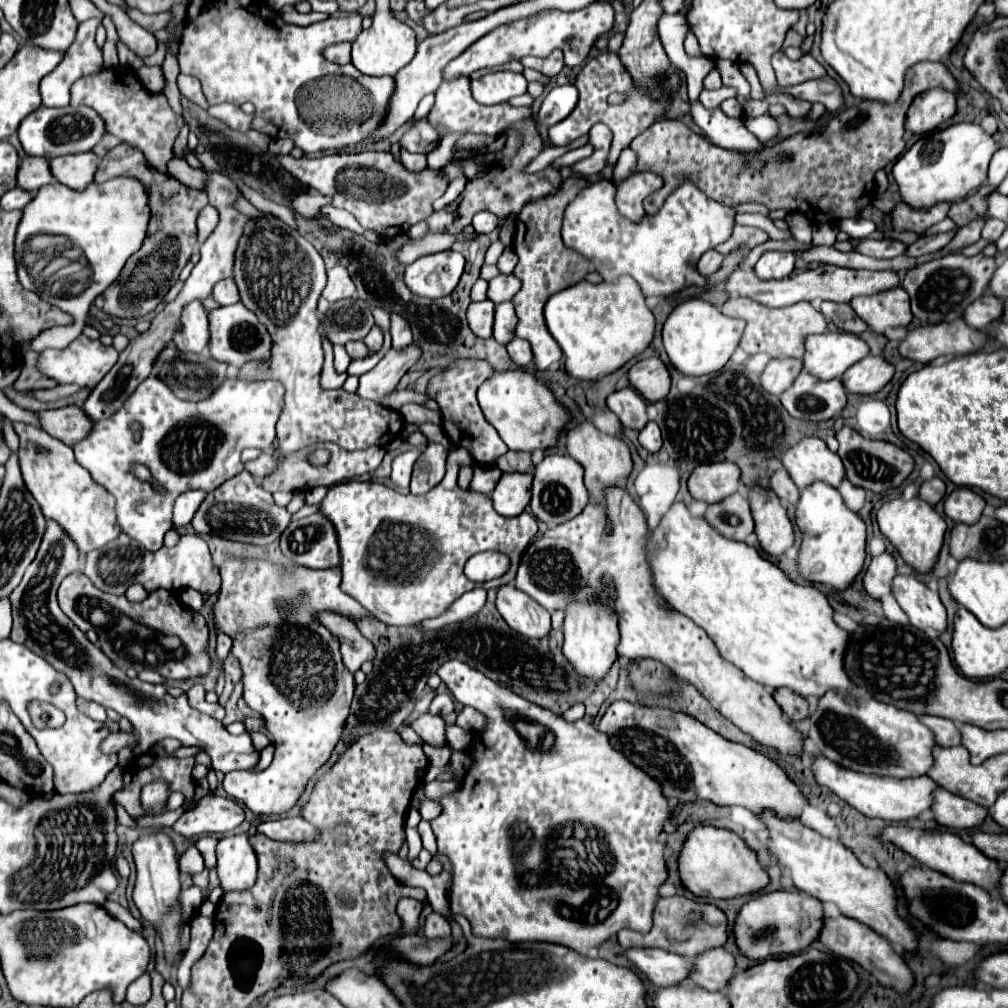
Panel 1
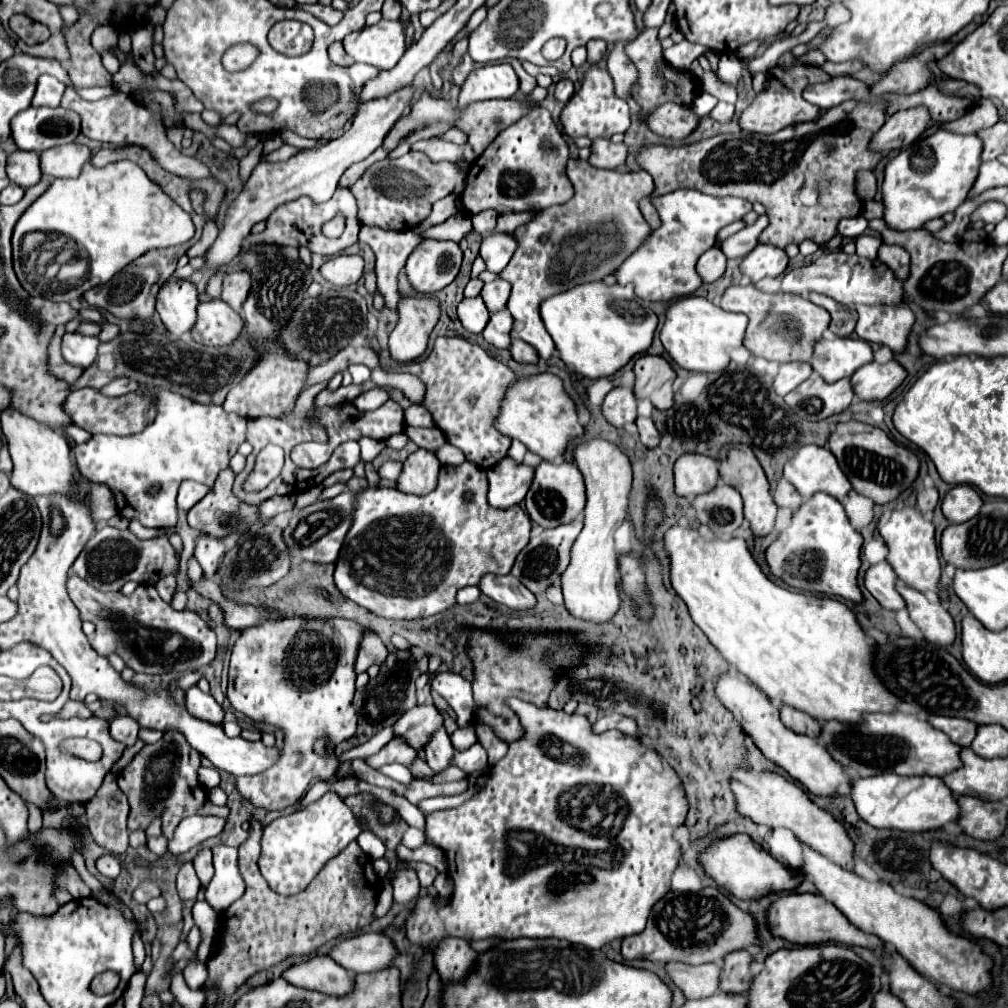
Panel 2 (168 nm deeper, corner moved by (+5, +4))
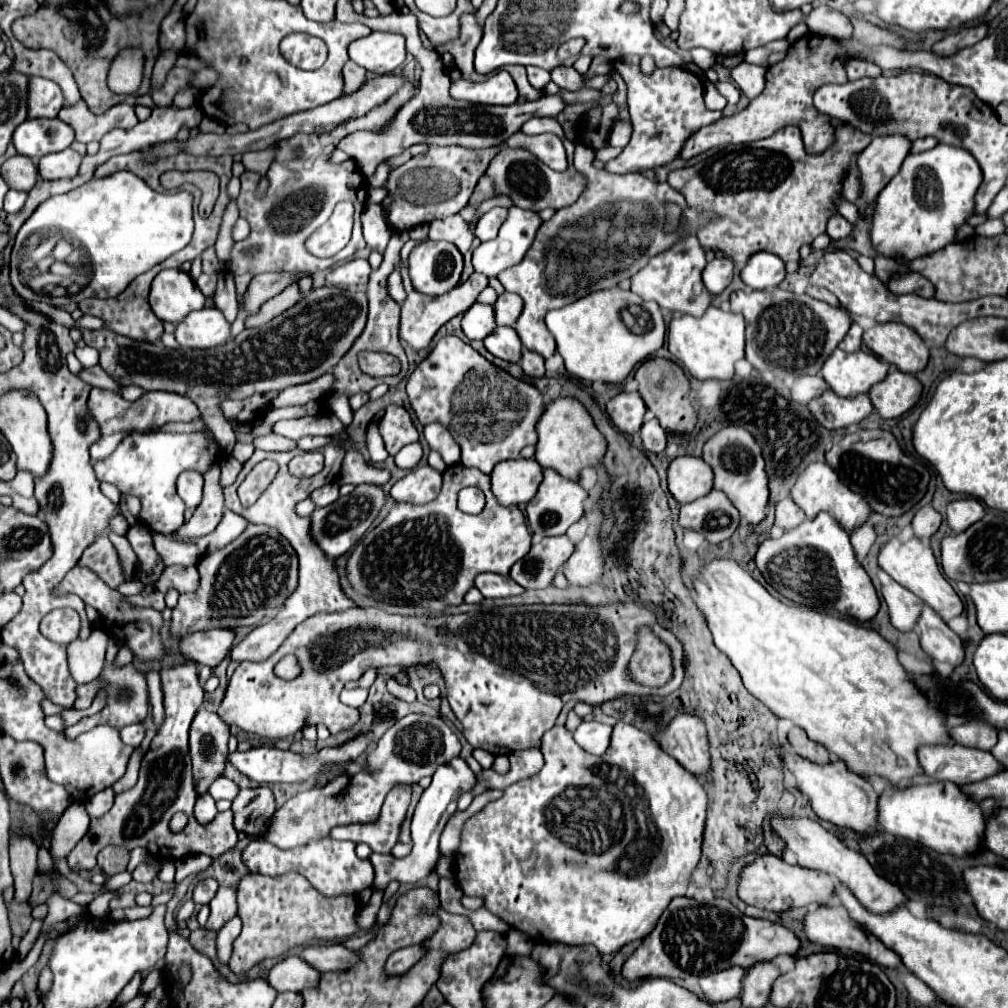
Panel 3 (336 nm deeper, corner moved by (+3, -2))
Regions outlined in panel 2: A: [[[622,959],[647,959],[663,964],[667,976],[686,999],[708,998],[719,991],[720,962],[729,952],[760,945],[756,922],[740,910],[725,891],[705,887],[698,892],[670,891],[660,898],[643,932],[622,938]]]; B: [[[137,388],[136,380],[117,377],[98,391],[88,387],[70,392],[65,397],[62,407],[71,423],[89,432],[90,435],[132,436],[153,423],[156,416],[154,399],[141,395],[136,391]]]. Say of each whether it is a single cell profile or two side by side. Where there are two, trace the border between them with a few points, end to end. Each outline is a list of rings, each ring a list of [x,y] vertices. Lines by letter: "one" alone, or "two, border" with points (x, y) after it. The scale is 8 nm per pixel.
A: two, border (719, 963), (709, 961), (693, 965), (678, 960), (671, 960), (663, 965)
B: two, border (98, 391), (109, 396), (123, 395), (130, 391), (135, 391)

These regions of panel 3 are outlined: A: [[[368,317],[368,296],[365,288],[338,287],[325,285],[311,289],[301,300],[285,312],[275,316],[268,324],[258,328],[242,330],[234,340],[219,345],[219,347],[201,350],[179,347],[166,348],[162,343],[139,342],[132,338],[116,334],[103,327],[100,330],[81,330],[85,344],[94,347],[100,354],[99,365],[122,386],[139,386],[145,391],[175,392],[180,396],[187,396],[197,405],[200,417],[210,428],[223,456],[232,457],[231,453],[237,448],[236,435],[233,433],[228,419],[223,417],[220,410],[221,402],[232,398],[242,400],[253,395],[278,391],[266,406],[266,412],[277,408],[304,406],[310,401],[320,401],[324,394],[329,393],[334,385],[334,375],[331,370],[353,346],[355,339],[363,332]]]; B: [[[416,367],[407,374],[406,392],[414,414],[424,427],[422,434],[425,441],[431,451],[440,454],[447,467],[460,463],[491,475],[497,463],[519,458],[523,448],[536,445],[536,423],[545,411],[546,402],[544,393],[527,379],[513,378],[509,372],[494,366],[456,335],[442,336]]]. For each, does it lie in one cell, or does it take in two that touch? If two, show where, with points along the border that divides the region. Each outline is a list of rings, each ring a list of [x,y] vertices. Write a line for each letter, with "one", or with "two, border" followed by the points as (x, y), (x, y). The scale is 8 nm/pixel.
A: two, border (329, 373), (323, 373), (315, 379), (290, 385), (278, 391)
B: two, border (424, 427), (429, 422), (441, 423), (460, 450), (460, 462)

